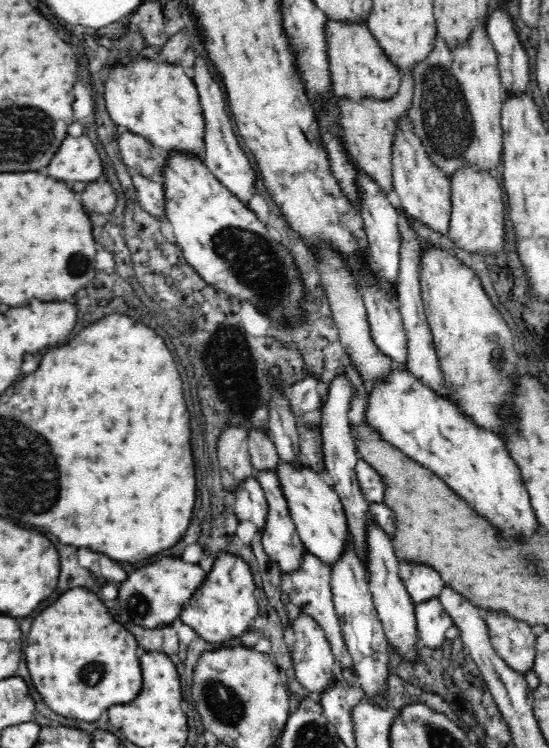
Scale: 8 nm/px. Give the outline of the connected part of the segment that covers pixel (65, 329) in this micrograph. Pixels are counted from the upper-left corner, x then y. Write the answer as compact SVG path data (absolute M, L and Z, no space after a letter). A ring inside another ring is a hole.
M32 300L28 306L18 306L18 308L10 308L8 312L4 312L4 318L8 322L8 334L12 334L12 340L18 340L24 346L24 354L26 352L40 352L44 348L50 346L58 346L58 344L66 344L72 336L74 324L76 324L76 316L78 316L78 308L70 302L38 302Z

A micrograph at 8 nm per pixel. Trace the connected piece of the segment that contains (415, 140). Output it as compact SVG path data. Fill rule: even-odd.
M408 115L396 122L396 136L392 144L393 190L398 194L401 207L416 220L419 220L440 234L447 234L450 222L451 200L450 179L434 166L424 152L421 140L412 132Z

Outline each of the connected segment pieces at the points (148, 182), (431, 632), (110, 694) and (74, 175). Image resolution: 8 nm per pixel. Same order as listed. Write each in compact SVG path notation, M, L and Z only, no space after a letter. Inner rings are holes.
M131 172L140 206L154 218L160 218L165 210L165 188L160 180L146 178Z
M439 597L416 604L415 617L419 640L432 650L438 650L446 639L446 630L453 624Z
M74 588L34 618L24 656L32 682L50 710L94 722L110 706L128 704L140 694L142 670L136 648L136 637L114 620L96 594Z
M68 136L58 156L50 162L48 172L66 182L96 182L102 176L104 168L102 158L90 138Z

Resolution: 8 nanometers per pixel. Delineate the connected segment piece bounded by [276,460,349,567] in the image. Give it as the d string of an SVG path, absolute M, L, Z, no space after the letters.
M282 460L277 467L276 474L280 479L282 493L286 497L288 510L303 545L308 552L312 552L324 564L330 567L334 566L346 550L349 529L342 501L340 501L332 483L322 474L310 470L302 464L290 465Z

